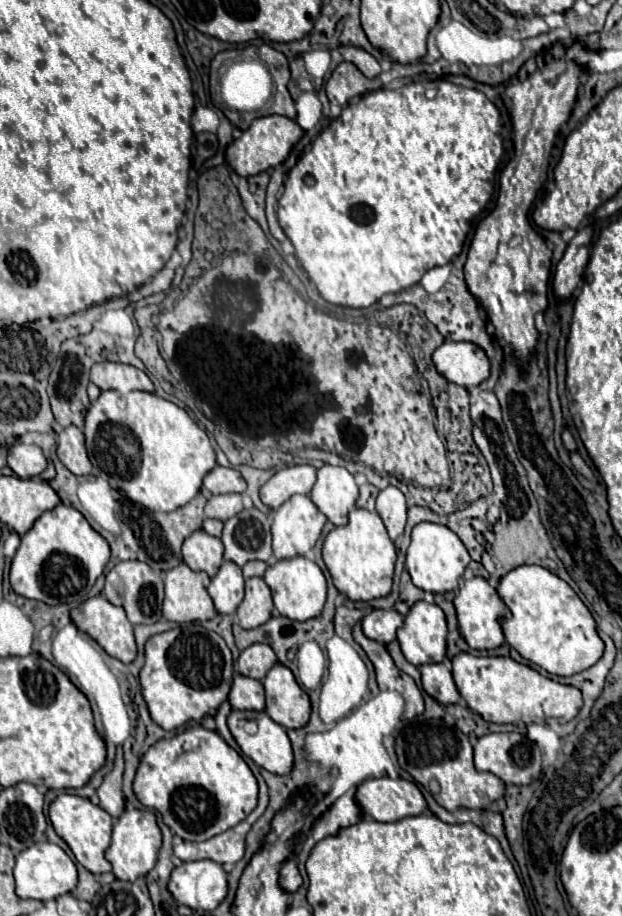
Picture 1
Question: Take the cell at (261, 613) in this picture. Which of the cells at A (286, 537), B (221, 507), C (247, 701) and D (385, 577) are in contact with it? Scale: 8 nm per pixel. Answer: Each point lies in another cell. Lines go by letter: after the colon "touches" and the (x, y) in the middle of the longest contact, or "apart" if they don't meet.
A: apart
B: apart
C: apart
D: apart

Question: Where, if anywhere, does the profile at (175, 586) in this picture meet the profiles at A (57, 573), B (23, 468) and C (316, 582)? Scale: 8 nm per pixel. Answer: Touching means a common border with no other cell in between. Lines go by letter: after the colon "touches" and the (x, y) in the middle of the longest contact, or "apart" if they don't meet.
A: apart
B: apart
C: apart

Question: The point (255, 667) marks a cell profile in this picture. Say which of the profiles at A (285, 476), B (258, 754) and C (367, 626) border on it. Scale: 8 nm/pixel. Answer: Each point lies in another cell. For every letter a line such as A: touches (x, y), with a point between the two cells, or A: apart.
A: apart
B: apart
C: apart

